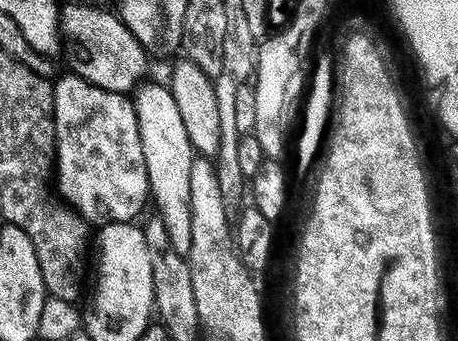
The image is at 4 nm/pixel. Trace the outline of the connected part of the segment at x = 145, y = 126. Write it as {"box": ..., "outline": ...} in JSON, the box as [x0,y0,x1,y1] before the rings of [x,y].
{"box":[132,85,196,220],"outline":[[[169,85],[138,87],[132,101],[140,124],[140,138],[144,140],[144,160],[148,164],[150,193],[153,205],[158,205],[157,217],[162,220],[190,217],[192,200],[192,164],[196,151],[192,140],[188,140],[188,128],[184,128],[184,116],[172,96]]]}

